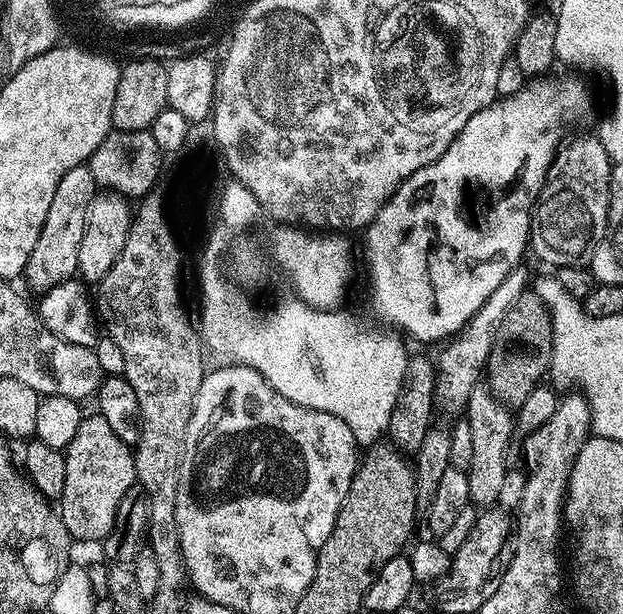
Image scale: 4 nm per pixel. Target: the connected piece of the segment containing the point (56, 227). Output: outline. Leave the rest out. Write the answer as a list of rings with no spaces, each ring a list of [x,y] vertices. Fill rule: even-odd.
[[[88,164],[71,167],[71,171],[59,179],[59,187],[55,187],[55,199],[51,199],[43,231],[39,231],[35,251],[31,251],[31,259],[27,259],[23,274],[24,280],[29,280],[38,291],[60,285],[77,273],[79,245],[83,243],[83,227],[87,223],[87,207],[91,207],[91,199],[97,192],[99,186]]]

